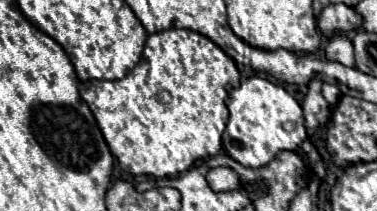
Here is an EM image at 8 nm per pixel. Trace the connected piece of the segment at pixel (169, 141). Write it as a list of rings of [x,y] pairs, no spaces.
[[[168,29],[168,31],[160,31],[160,33],[154,33],[154,35],[148,35],[140,63],[124,79],[114,79],[114,81],[90,79],[90,81],[84,81],[84,83],[80,83],[80,97],[88,103],[90,111],[94,113],[94,117],[96,117],[100,129],[102,129],[102,135],[104,135],[112,155],[118,159],[120,167],[126,173],[132,173],[132,175],[154,175],[154,177],[172,177],[172,175],[178,175],[178,173],[186,171],[194,161],[204,159],[204,157],[214,157],[222,149],[222,133],[224,133],[226,121],[228,121],[226,97],[238,85],[240,85],[240,73],[236,69],[236,63],[216,43],[212,43],[208,37],[204,37],[204,35],[196,33],[196,31],[190,31],[190,29]]]

